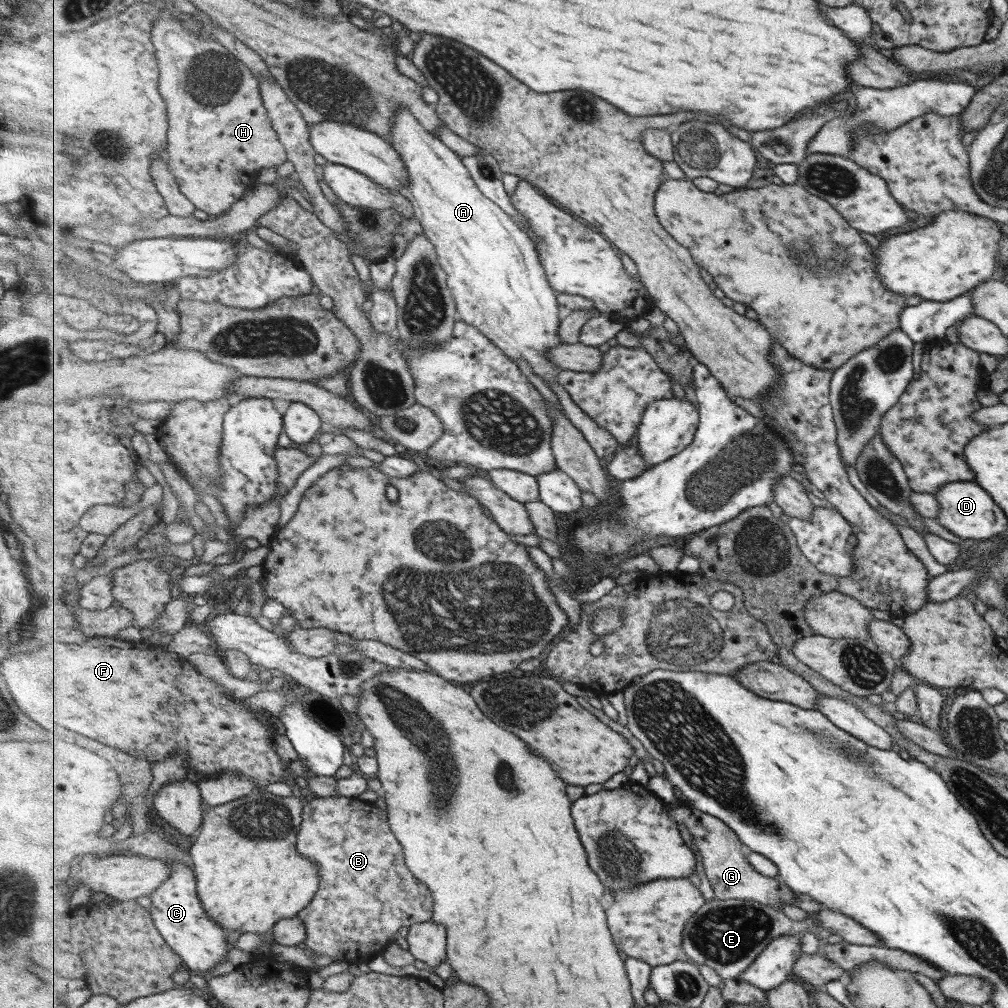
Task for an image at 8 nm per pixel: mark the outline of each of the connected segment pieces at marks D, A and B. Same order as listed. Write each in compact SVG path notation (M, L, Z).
M959 481L953 483L944 484L934 493L935 501L937 501L938 511L936 514L937 523L941 525L945 530L955 535L961 540L988 540L991 537L996 539L1003 538L1005 534L1005 528L1007 528L1007 520L1003 516L1003 512L991 502L991 498L977 486L977 483L973 481Z
M403 107L397 115L397 122L390 137L410 172L408 185L400 190L400 194L411 202L425 234L436 246L439 264L448 274L448 283L457 301L459 320L479 328L512 360L523 359L530 362L535 372L549 386L553 381L558 382L561 368L553 364L546 354L550 348L563 343L558 332L565 310L558 301L558 293L551 288L546 269L543 268L542 257L539 256L530 234L502 209L502 205L491 200L478 187L462 157L449 148L439 136L428 132L408 108Z
M357 797L314 798L304 808L303 822L298 836L298 851L319 864L321 888L298 917L306 924L307 939L304 944L316 956L331 957L346 963L368 963L382 954L395 941L397 932L405 926L432 920L434 896L431 889L405 864L403 845L389 828L388 809L382 810L373 802Z

